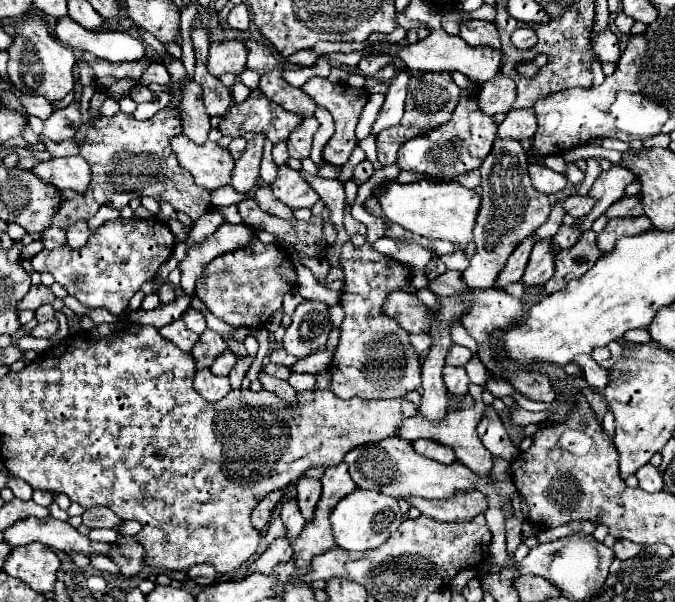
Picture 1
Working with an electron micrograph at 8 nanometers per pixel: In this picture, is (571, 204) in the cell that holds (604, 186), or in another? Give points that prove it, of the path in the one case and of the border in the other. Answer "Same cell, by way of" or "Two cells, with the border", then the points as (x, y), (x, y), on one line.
Two cells, with the border (579, 219), (589, 215), (591, 209), (593, 209), (593, 207), (597, 204), (597, 200), (594, 197), (591, 197), (589, 194)

